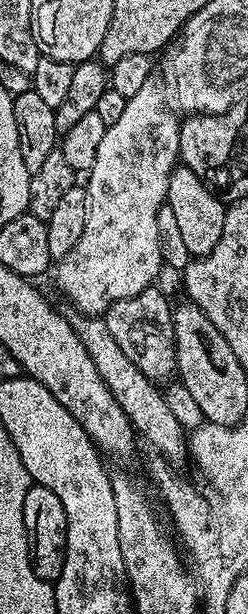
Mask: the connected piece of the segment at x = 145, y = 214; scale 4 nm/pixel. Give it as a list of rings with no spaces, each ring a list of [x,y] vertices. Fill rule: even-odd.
[[[148,79],[135,97],[127,99],[119,121],[105,128],[95,165],[87,172],[89,208],[87,225],[83,225],[83,237],[79,237],[79,245],[75,245],[75,249],[71,249],[71,253],[56,264],[58,289],[77,306],[76,310],[82,315],[104,316],[105,310],[115,305],[115,301],[135,297],[135,293],[143,293],[143,289],[154,286],[158,282],[157,274],[163,271],[157,214],[169,198],[171,173],[179,163],[182,120],[177,119],[178,112],[171,106],[166,84],[164,87],[159,79]]]

